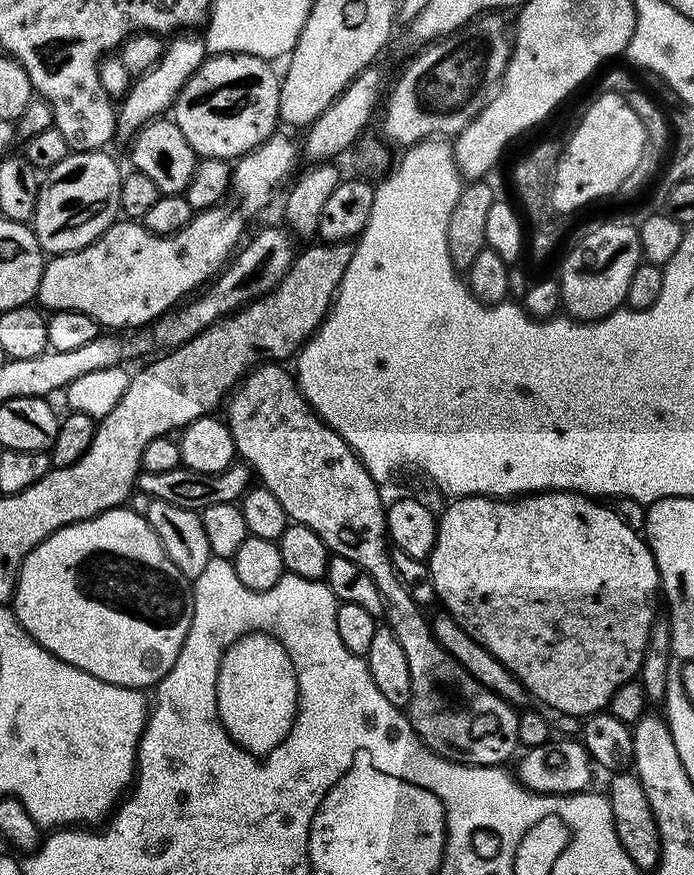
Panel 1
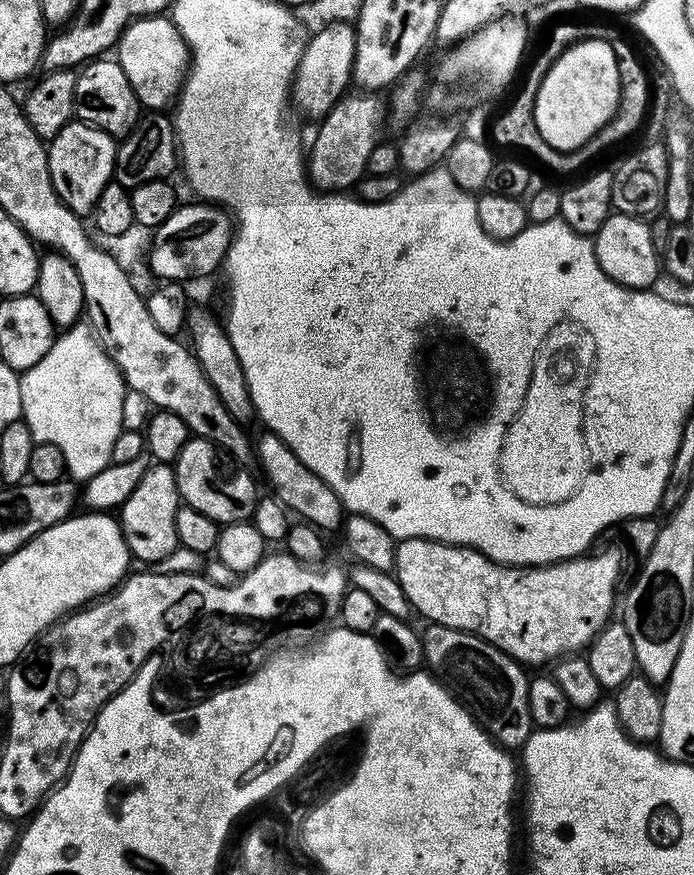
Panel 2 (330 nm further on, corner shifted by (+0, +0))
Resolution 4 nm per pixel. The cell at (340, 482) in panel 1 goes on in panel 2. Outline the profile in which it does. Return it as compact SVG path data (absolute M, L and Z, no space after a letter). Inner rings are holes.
M432 624L428 629L423 629L422 639L424 664L471 709L489 736L501 748L523 749L534 731L534 725L528 701L530 676L524 673L527 671L520 661L513 660L473 632L447 628L441 624Z

